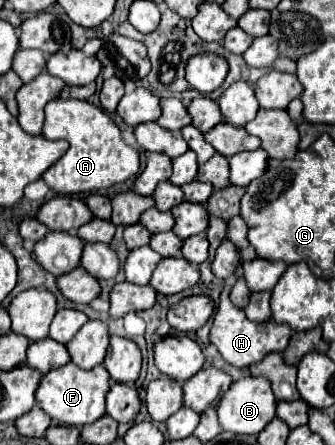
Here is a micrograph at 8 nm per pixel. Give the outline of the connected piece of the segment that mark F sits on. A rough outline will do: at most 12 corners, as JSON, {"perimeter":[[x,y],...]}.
{"perimeter":[[68,363],[48,371],[36,403],[82,427],[106,413],[110,375]]}

